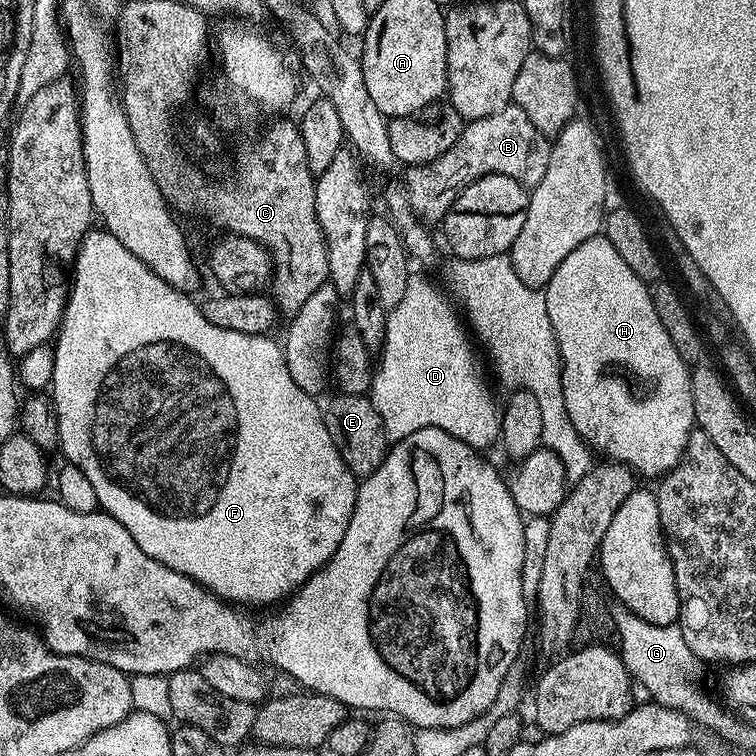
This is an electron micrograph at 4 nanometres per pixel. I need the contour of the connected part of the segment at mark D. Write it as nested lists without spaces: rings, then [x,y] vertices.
[[[416,278],[409,279],[408,285],[406,286],[406,294],[402,294],[402,298],[397,304],[388,312],[388,321],[384,327],[384,342],[382,347],[379,349],[380,362],[375,365],[372,373],[372,386],[370,389],[370,399],[372,405],[378,410],[380,415],[380,421],[384,427],[385,433],[393,441],[398,441],[403,436],[409,436],[414,430],[419,428],[444,428],[450,434],[454,434],[454,438],[458,438],[462,442],[466,442],[469,446],[474,449],[479,449],[480,445],[480,408],[488,408],[492,404],[492,400],[488,397],[486,389],[480,385],[478,377],[472,373],[472,368],[468,365],[468,360],[464,357],[464,352],[460,349],[460,336],[456,333],[456,320],[451,316],[450,313],[444,309],[444,300],[436,293],[436,288],[428,280],[416,280]]]

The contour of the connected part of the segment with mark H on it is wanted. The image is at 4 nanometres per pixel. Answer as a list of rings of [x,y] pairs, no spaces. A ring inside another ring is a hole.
[[[597,234],[566,254],[543,293],[556,339],[562,398],[574,430],[589,448],[604,455],[601,457],[626,465],[637,477],[663,477],[679,463],[688,435],[694,431],[696,415],[689,365],[670,342],[670,334],[654,310],[649,285],[622,262],[603,234]]]

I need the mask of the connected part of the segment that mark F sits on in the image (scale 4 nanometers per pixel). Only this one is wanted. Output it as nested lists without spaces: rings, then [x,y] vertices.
[[[89,230],[85,232],[84,239],[80,241],[76,249],[76,255],[74,257],[76,269],[74,269],[73,272],[71,269],[70,272],[70,287],[66,292],[64,315],[60,317],[58,331],[54,336],[54,347],[52,348],[53,374],[50,383],[50,399],[52,408],[56,412],[59,451],[64,451],[63,459],[67,461],[67,463],[76,464],[86,474],[86,478],[90,478],[90,482],[94,486],[94,494],[98,494],[100,508],[107,512],[108,515],[114,517],[118,522],[122,522],[122,526],[126,526],[126,530],[130,530],[130,538],[134,538],[134,542],[138,542],[138,546],[142,546],[142,550],[146,550],[146,554],[150,558],[162,562],[170,570],[178,570],[182,574],[194,578],[211,592],[216,593],[217,596],[222,596],[225,600],[235,602],[240,606],[252,606],[248,604],[268,604],[271,600],[281,599],[280,601],[283,601],[285,598],[291,596],[317,568],[321,568],[329,557],[334,554],[337,545],[340,544],[342,534],[350,522],[352,511],[356,505],[357,477],[345,469],[342,458],[336,455],[336,447],[324,425],[324,414],[317,397],[307,393],[306,390],[302,390],[302,388],[294,382],[294,379],[290,378],[290,371],[287,370],[286,358],[284,357],[284,349],[279,343],[275,344],[275,342],[271,340],[271,335],[251,336],[248,333],[239,333],[238,330],[223,329],[220,326],[212,325],[203,317],[201,305],[197,303],[197,301],[192,301],[193,297],[189,295],[189,293],[180,292],[174,286],[162,282],[162,278],[158,278],[158,274],[154,274],[154,270],[150,270],[150,266],[146,266],[138,258],[134,258],[134,254],[130,254],[130,250],[126,250],[126,246],[122,246],[122,242],[118,242],[118,238],[114,238],[114,234],[110,234],[107,230],[99,231],[100,232]]]

